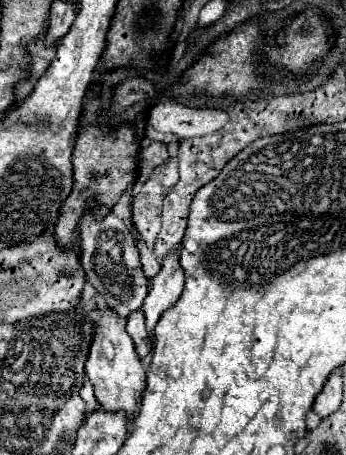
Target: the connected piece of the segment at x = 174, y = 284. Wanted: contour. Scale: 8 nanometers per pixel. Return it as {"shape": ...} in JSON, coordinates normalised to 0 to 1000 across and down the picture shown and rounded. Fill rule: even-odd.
{"shape":[[[517,549],[488,554],[471,576],[465,593],[436,611],[431,651],[413,664],[413,690],[425,699],[425,725],[442,730],[465,690],[494,677],[529,637],[529,589],[517,580]]]}

